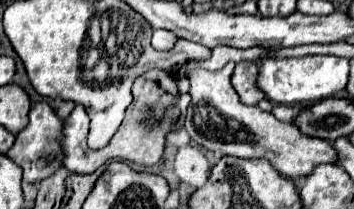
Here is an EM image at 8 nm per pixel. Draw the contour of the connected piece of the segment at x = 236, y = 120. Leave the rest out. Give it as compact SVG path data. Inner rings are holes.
M227 63L219 71L207 69L191 69L189 71L189 95L191 105L187 109L185 129L189 137L199 143L199 147L209 149L219 155L233 155L241 159L267 159L281 175L285 177L303 177L313 171L313 167L321 163L337 163L337 151L329 141L305 137L291 123L283 123L273 115L261 111L259 107L247 107L239 103L235 89L231 87L231 71L233 65Z

